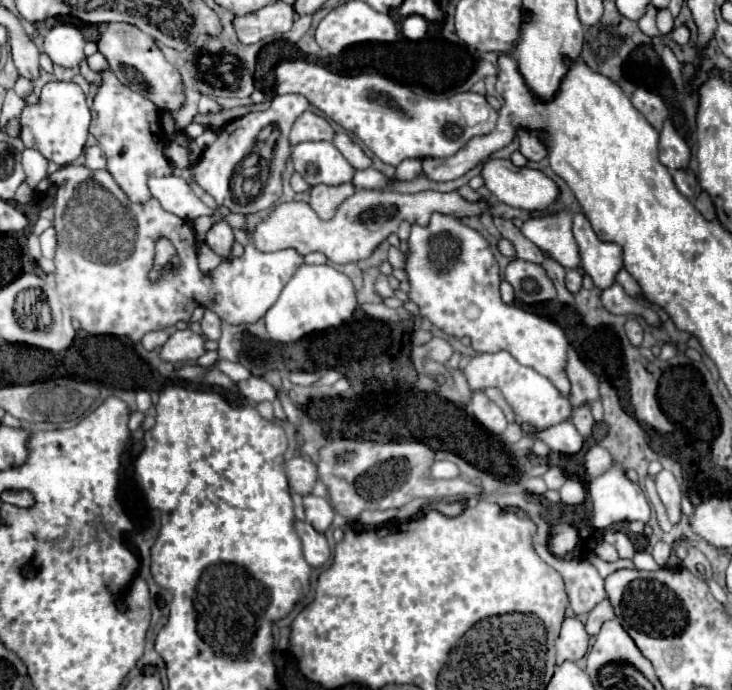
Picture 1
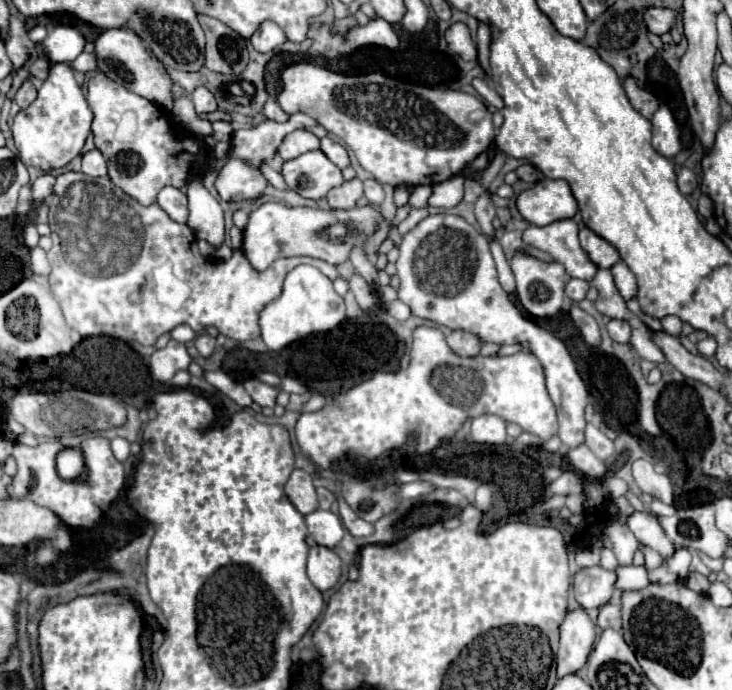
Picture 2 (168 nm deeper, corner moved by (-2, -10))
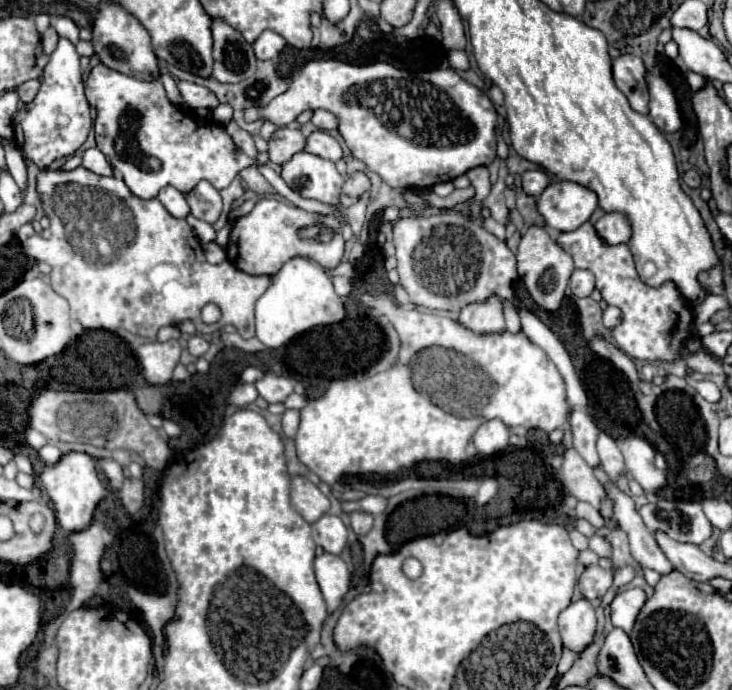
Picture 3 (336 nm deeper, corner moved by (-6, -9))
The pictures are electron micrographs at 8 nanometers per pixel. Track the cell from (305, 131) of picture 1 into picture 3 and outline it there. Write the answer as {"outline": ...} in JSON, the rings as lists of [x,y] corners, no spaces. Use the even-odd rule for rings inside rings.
{"outline":[[[278,128],[268,140],[268,156],[274,164],[284,164],[302,150],[306,150],[306,136],[298,128]]]}

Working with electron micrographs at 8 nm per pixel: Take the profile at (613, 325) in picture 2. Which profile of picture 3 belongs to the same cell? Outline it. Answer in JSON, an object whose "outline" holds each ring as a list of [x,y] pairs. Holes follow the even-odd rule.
{"outline":[[[608,306],[604,310],[604,326],[608,330],[614,330],[614,326],[618,326],[618,322],[622,322],[622,312],[616,306]]]}

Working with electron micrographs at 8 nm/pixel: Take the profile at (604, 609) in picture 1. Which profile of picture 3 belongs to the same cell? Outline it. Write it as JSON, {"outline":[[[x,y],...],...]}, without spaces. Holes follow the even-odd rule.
{"outline":[[[640,588],[616,594],[616,598],[610,604],[610,608],[612,608],[612,624],[630,634],[630,630],[634,626],[634,620],[638,616],[640,608],[644,606],[644,602],[646,602],[646,594]]]}

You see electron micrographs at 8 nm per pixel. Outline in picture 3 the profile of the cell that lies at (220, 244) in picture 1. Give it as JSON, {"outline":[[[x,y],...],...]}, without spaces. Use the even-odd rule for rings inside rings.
{"outline":[[[202,180],[194,190],[190,190],[186,194],[186,200],[190,204],[192,216],[206,220],[208,224],[214,224],[222,214],[220,192],[206,180]]]}

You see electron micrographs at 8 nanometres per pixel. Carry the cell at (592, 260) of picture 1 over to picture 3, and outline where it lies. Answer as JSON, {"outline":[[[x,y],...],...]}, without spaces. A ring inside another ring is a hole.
{"outline":[[[604,214],[596,224],[594,224],[598,236],[614,246],[614,244],[626,244],[630,240],[630,224],[624,214]]]}

